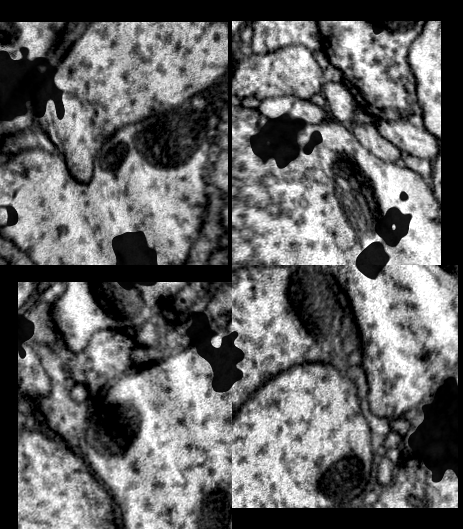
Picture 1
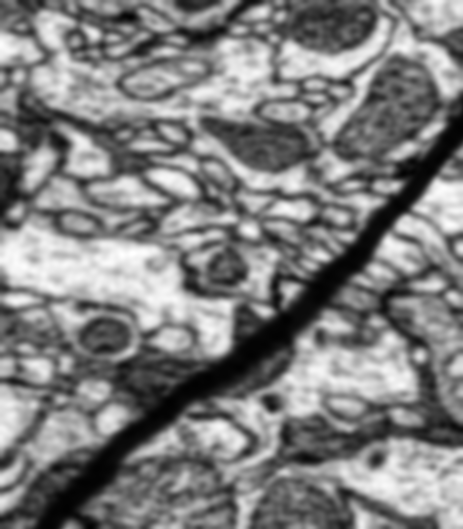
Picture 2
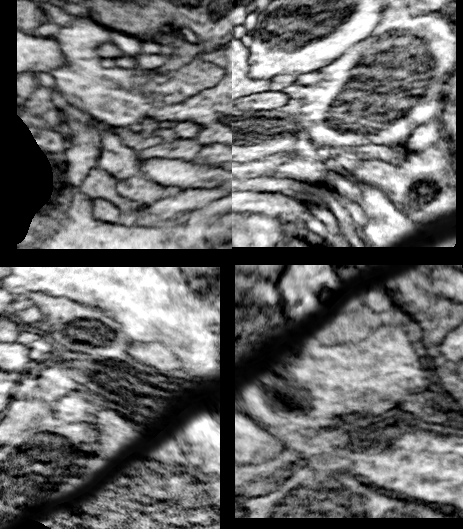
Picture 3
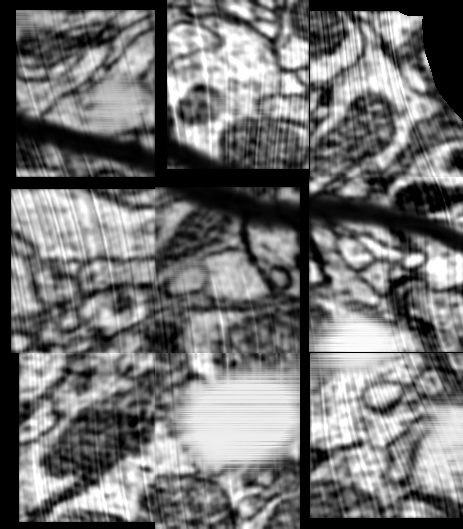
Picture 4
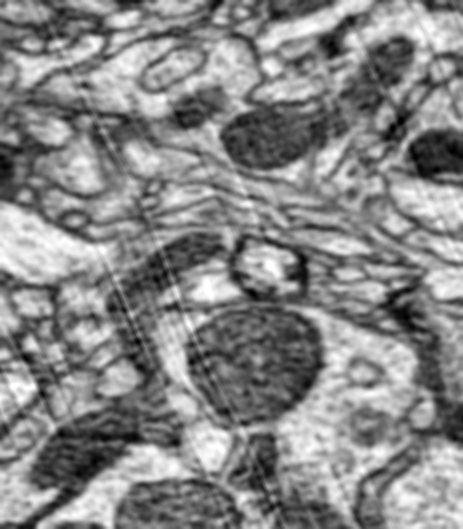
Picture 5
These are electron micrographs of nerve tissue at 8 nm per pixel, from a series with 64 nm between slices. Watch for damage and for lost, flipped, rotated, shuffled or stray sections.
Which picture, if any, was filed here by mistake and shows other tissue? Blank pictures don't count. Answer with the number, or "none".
1

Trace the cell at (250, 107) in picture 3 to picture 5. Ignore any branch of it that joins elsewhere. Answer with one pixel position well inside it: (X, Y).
(311, 77)

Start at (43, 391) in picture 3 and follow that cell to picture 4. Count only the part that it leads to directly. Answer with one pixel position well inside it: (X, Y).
(121, 352)

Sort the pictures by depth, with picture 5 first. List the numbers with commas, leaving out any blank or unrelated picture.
5, 4, 2, 3

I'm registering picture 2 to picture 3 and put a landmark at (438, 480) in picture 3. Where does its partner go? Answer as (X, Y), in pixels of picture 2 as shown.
(419, 495)

